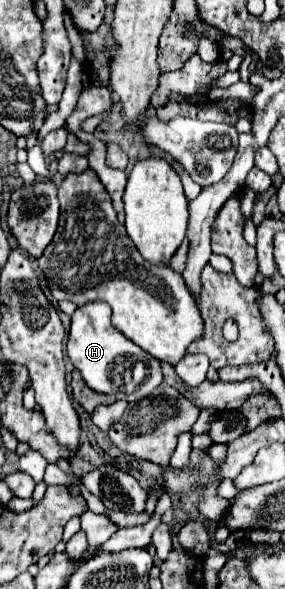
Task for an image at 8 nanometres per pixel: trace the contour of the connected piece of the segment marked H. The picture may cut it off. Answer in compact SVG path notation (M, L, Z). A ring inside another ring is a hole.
M91 301L87 305L81 305L75 309L71 317L71 331L67 341L67 355L71 363L79 369L85 383L103 395L113 395L115 399L123 401L139 401L139 397L145 397L155 389L161 381L161 363L155 361L149 353L143 353L135 343L127 341L113 325L111 325L111 307L105 301ZM135 363L143 363L147 369L145 379L139 385L133 385L133 367Z

